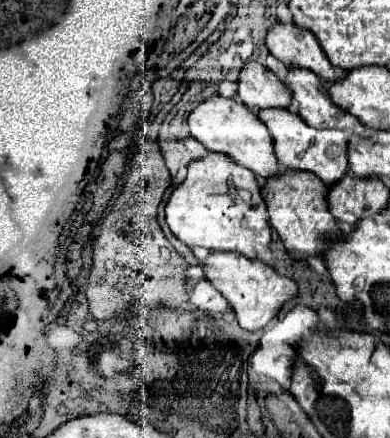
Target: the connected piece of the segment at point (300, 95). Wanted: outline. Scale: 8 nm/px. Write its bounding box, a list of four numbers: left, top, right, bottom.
[283,66,363,134]

